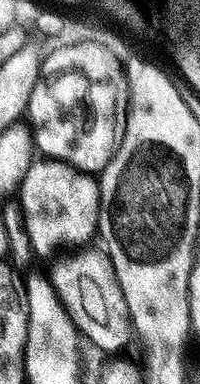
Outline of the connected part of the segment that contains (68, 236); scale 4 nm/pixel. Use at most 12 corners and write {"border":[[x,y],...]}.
{"border":[[35,159],[16,193],[35,257],[95,239],[89,172]]}

